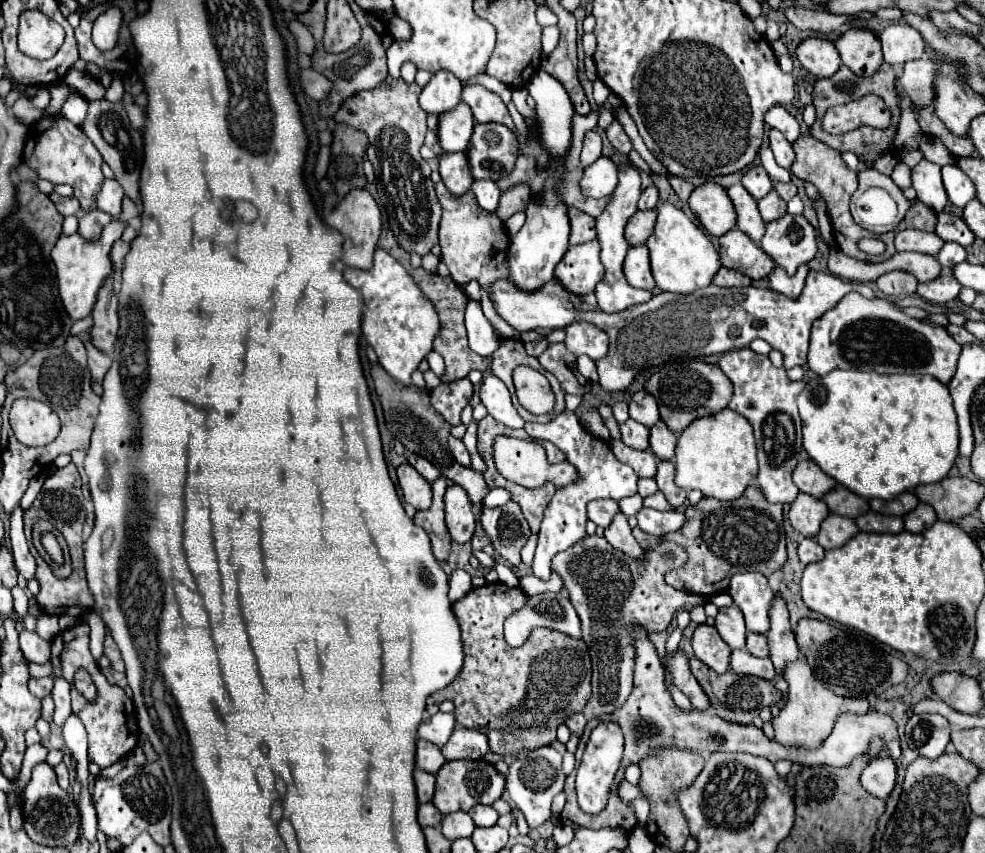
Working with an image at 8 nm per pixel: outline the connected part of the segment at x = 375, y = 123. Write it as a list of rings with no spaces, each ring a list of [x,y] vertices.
[[[388,76],[380,86],[356,92],[344,100],[334,114],[334,120],[362,130],[368,136],[370,144],[366,156],[376,172],[376,190],[388,214],[390,230],[400,248],[424,256],[434,244],[438,244],[440,202],[430,180],[430,166],[420,156],[420,146],[424,144],[426,134],[426,112],[418,104],[420,90],[422,88],[416,82],[408,84],[402,82],[402,78]]]

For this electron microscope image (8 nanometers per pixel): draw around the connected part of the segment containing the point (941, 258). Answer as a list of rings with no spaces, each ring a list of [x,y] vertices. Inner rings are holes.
[[[944,242],[942,250],[938,252],[938,262],[944,266],[944,268],[950,268],[958,262],[964,262],[966,260],[966,250],[960,246],[960,244],[954,244],[954,242]]]

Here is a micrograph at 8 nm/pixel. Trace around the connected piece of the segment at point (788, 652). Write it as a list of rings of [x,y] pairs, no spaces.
[[[780,594],[774,598],[774,610],[770,610],[770,632],[768,632],[768,646],[770,646],[770,660],[776,668],[776,678],[782,678],[786,664],[798,660],[798,646],[788,622],[788,610]]]

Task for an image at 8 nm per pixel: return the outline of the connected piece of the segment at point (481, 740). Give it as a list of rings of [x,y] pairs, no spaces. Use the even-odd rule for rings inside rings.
[[[456,726],[450,740],[440,750],[446,760],[460,760],[460,758],[480,760],[486,752],[490,752],[486,734],[478,730],[468,730],[464,726]]]

